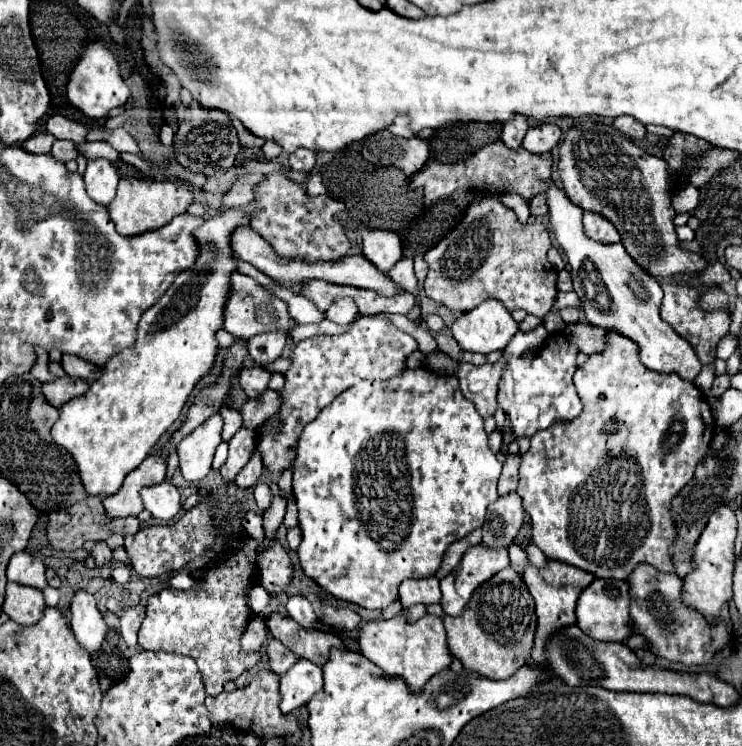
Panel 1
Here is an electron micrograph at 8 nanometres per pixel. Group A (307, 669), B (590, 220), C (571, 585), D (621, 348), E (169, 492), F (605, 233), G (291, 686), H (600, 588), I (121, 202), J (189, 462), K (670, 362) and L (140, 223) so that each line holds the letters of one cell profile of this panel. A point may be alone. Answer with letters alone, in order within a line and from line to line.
A G
B F
C
D
E
H
I L
J
K

